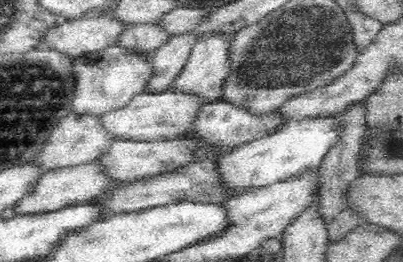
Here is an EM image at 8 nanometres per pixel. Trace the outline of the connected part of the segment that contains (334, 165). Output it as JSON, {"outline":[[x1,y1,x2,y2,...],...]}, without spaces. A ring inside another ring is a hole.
{"outline":[[359,100,355,104,351,104,345,112,337,117,335,124,335,144,325,152,323,160,317,167,320,175,319,194,321,197,321,214,327,223,333,219,345,208,346,197,345,190,349,186,349,182,353,182,353,178,360,176,360,168,358,162,358,153,361,151,361,136,366,130,366,100]]}

